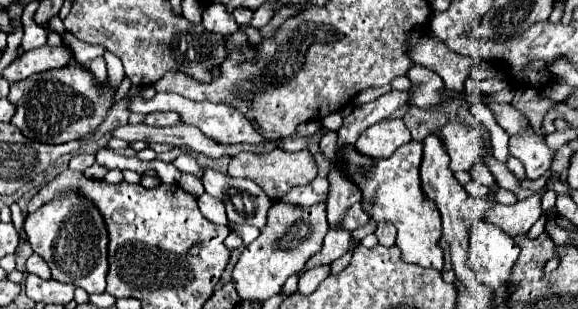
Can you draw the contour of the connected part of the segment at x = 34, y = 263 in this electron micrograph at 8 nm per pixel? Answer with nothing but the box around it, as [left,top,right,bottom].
[27,254,51,280]

